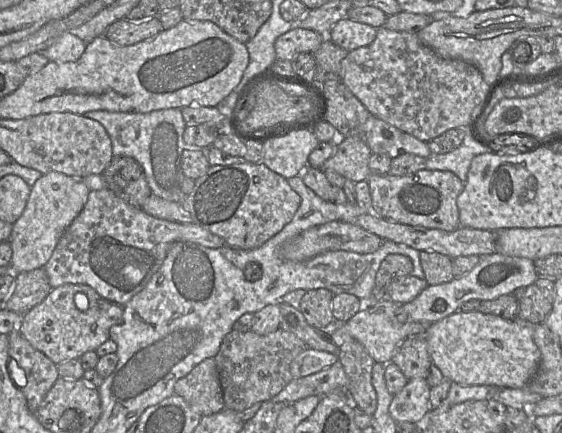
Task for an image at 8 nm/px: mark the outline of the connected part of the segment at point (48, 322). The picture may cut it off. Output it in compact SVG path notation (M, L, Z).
M64 284L52 288L45 299L21 316L17 331L33 348L56 365L95 351L106 342L113 325L123 322L123 306L106 300L86 284Z

